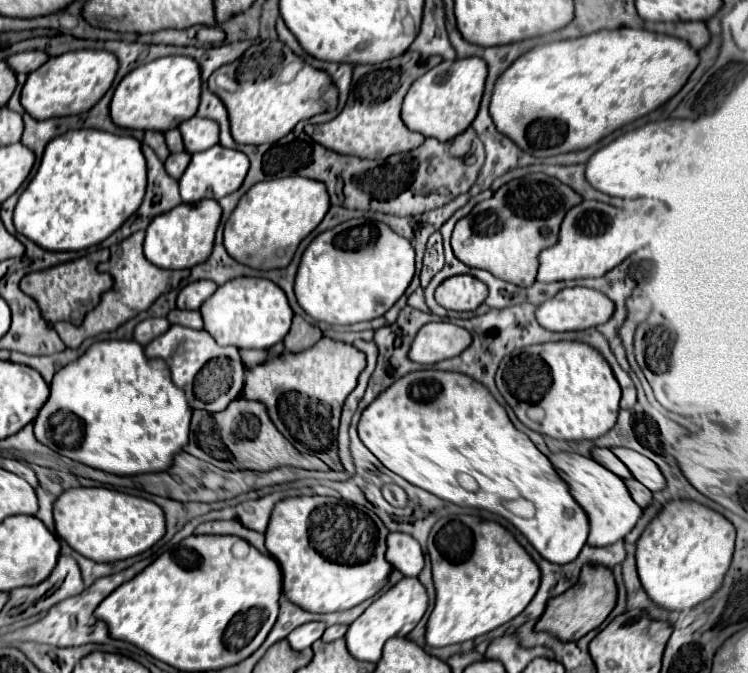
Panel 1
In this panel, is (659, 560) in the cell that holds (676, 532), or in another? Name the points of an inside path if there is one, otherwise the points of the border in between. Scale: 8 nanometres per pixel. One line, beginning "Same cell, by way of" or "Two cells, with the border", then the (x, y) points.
Same cell, by way of (681, 539), (675, 550), (656, 558)

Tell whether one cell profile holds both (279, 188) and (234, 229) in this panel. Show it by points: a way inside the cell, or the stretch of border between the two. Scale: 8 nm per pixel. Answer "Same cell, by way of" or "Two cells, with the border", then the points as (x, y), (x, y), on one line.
Same cell, by way of (262, 201)

